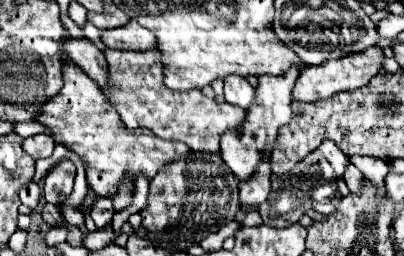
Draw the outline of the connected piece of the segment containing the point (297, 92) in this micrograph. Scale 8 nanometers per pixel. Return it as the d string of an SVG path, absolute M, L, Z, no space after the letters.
M368 47L360 53L346 55L336 61L322 61L320 65L310 65L308 69L302 69L294 89L292 89L292 99L294 101L318 101L318 99L328 99L340 91L352 91L364 87L378 71L380 71L380 61L382 61L382 49Z

